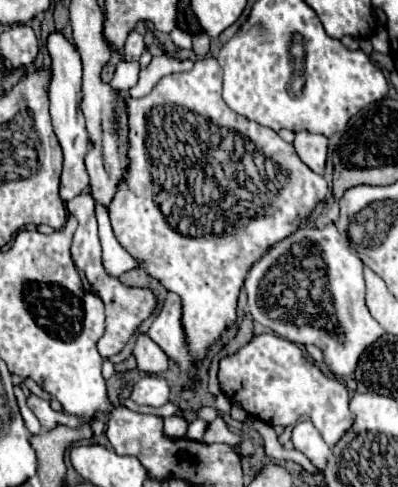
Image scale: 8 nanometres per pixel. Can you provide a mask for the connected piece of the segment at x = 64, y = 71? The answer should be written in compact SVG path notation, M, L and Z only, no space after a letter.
M53 31L47 37L47 49L51 55L51 83L49 83L49 103L51 103L51 123L55 135L63 149L63 173L61 173L61 199L71 201L89 185L87 169L83 165L83 157L89 151L89 137L81 111L81 83L83 83L83 63L77 47L63 35L63 31Z

